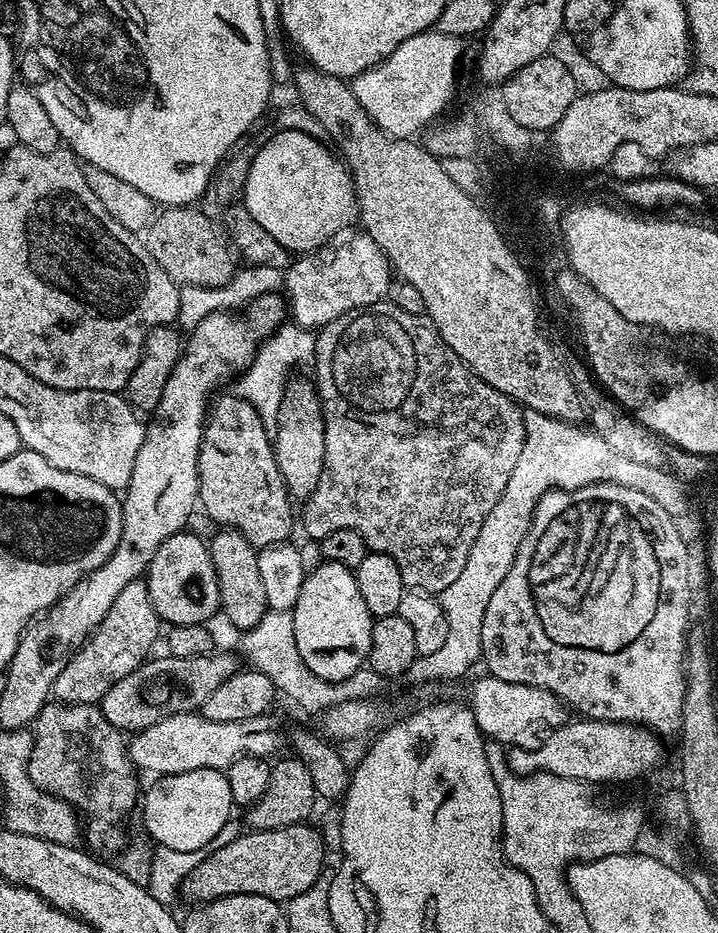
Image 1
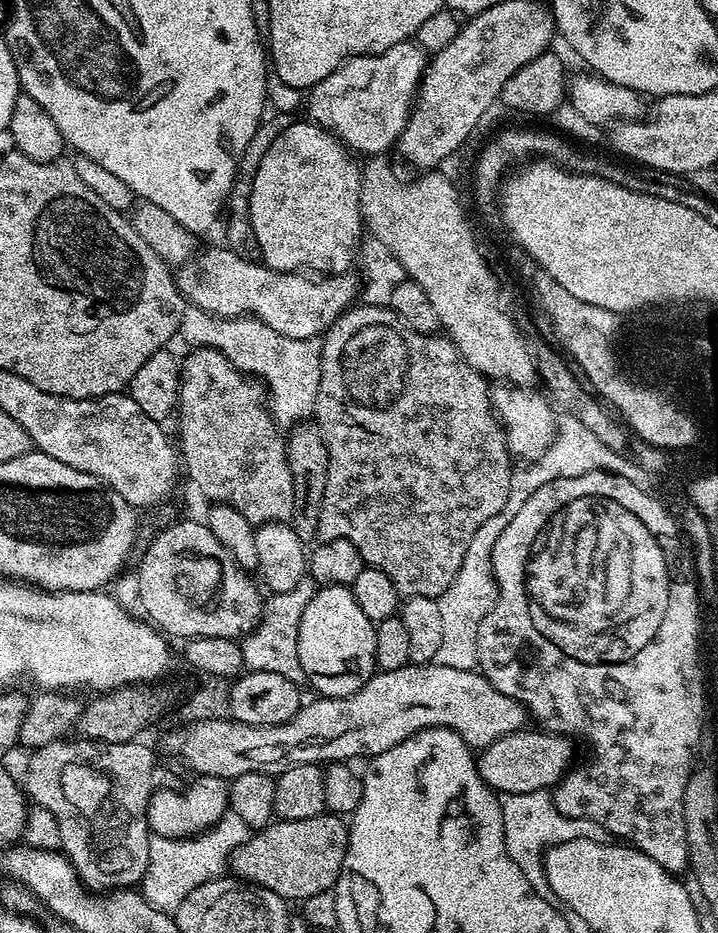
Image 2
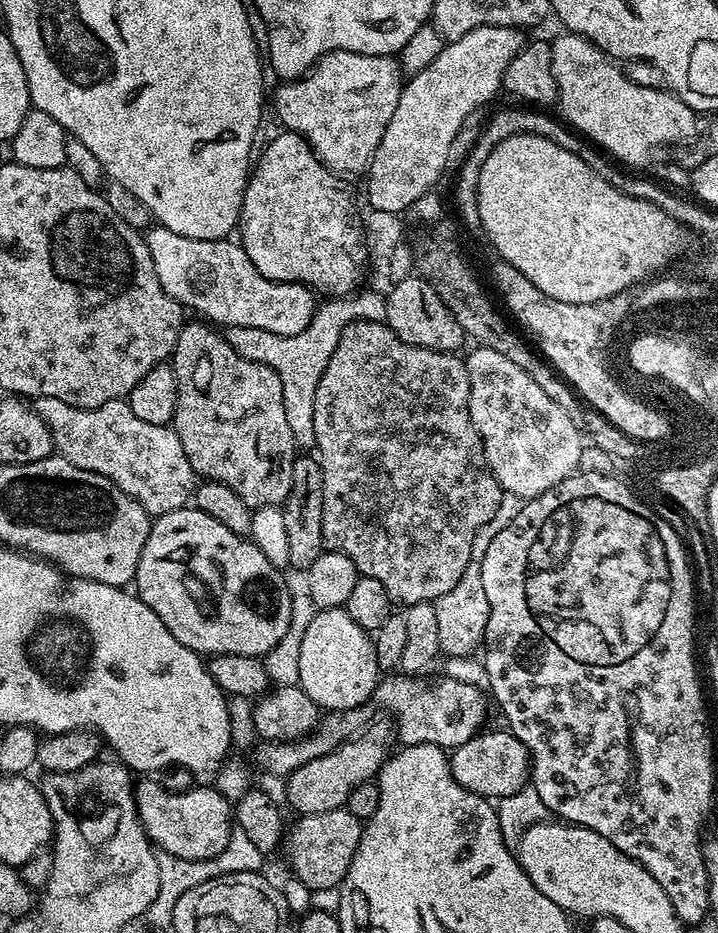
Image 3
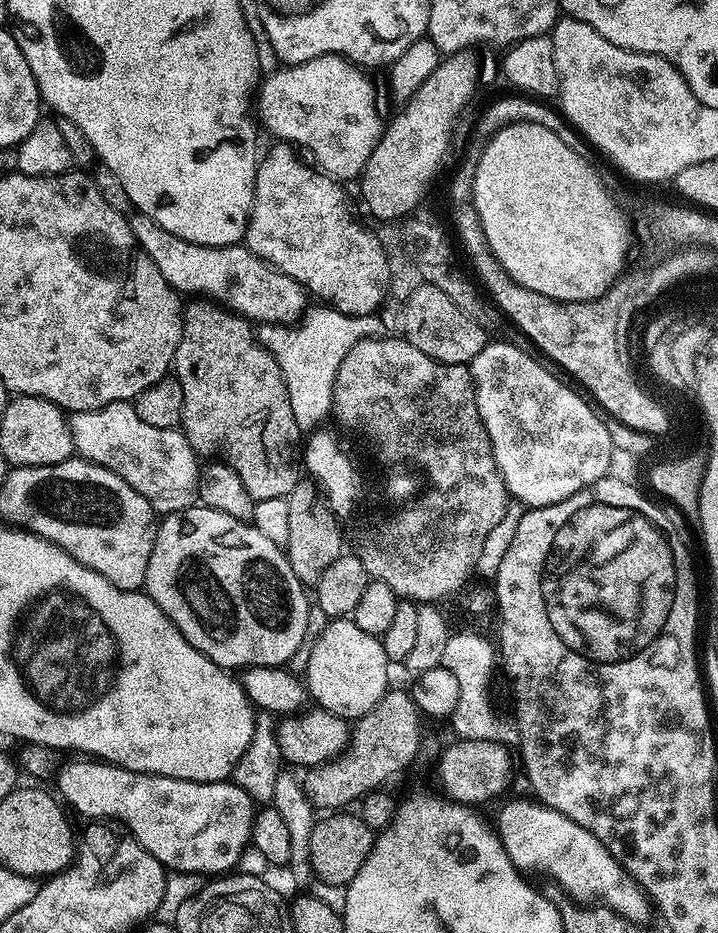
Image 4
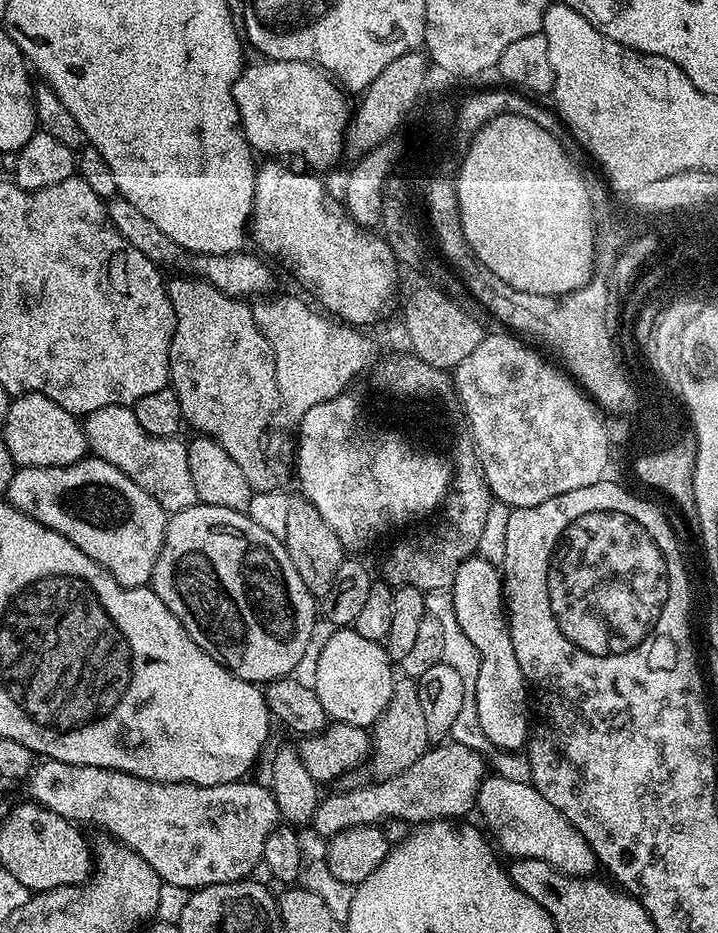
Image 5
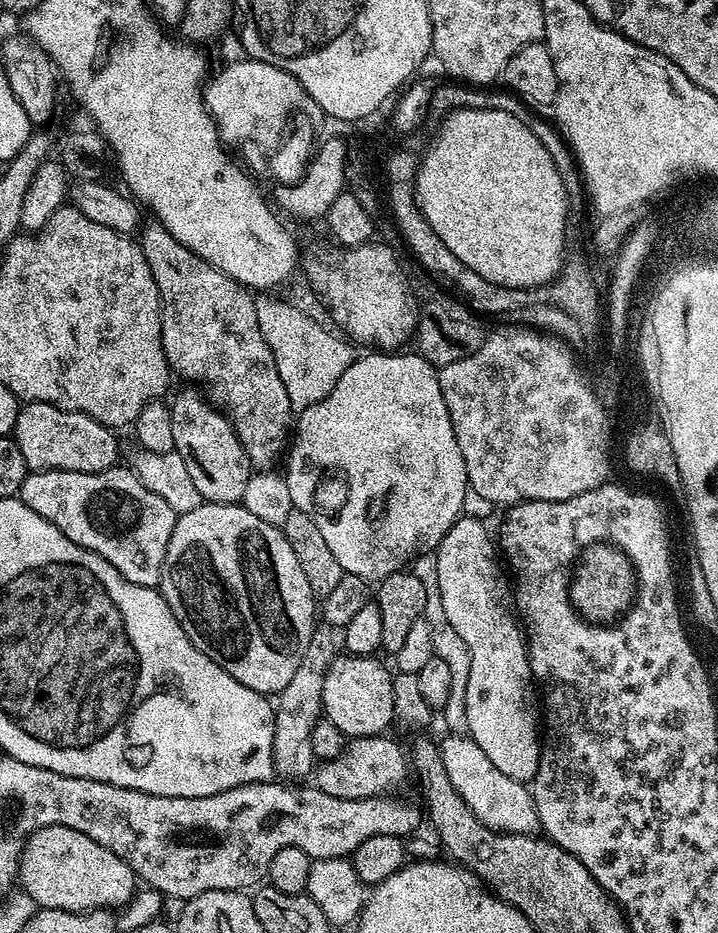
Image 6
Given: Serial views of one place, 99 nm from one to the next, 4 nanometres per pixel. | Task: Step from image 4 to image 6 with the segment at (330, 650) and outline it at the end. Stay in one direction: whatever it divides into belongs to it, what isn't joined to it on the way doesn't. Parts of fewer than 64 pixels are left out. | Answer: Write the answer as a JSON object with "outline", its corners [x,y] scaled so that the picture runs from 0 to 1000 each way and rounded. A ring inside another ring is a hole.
{"outline":[[[483,701],[469,702],[462,713],[457,715],[455,720],[451,723],[451,734],[448,735],[448,748],[450,766],[460,774],[465,774],[465,778],[471,778],[471,782],[478,785],[481,790],[494,791],[497,789],[526,789],[542,783],[540,779],[547,779],[549,776],[549,744],[546,743],[546,727],[547,721],[539,720],[532,713],[528,712],[528,706],[515,703],[486,703]]]}

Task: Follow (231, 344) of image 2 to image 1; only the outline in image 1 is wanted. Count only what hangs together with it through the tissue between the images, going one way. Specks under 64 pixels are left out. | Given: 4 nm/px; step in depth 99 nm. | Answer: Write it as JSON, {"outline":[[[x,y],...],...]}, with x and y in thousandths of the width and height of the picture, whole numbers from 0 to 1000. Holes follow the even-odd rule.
{"outline":[[[401,345],[386,352],[358,372],[351,389],[338,395],[336,403],[340,404],[334,407],[331,423],[334,428],[348,431],[348,435],[354,435],[359,448],[365,448],[365,457],[375,465],[383,464],[387,457],[387,435],[393,435],[396,415],[404,406],[401,398],[411,392],[412,386],[433,387],[439,379],[440,360],[430,353],[419,352],[411,345]]]}

